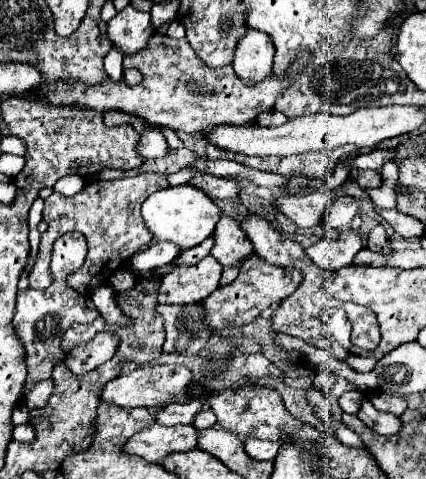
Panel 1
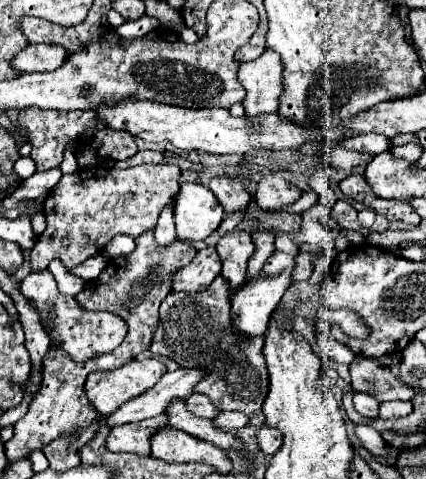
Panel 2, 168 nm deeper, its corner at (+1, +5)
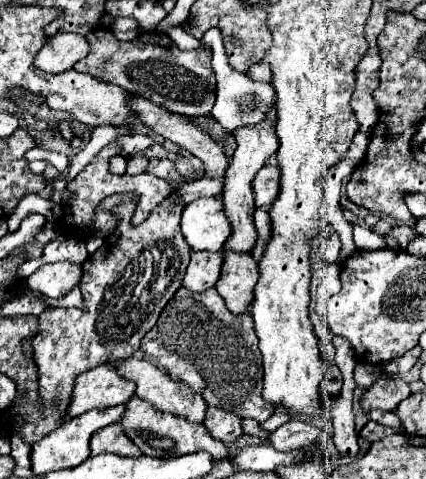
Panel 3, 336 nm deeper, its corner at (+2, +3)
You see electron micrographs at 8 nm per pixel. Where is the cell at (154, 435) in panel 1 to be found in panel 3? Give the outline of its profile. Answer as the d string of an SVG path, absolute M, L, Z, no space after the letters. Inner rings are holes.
M109 424L109 428L99 428L99 432L93 432L91 436L91 456L97 456L101 452L121 454L121 456L139 456L141 450L121 432L119 424Z

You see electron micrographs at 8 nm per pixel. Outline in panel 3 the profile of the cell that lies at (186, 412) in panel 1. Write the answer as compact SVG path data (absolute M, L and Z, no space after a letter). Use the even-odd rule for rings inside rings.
M207 408L205 414L205 428L209 430L209 434L225 444L235 442L237 438L243 436L243 428L241 428L241 418L235 416L233 412L225 412L225 410L217 410L217 408Z

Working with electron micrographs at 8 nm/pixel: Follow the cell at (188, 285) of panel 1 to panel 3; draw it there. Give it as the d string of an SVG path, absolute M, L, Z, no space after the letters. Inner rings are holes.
M191 252L191 262L183 286L193 292L203 292L215 286L221 274L223 254L221 252Z

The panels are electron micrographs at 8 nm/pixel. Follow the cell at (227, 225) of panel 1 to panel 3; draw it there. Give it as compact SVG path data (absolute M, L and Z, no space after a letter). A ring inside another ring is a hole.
M221 250L225 256L221 278L215 288L233 314L245 314L253 302L253 288L259 280L257 262L251 256L233 256L233 252Z

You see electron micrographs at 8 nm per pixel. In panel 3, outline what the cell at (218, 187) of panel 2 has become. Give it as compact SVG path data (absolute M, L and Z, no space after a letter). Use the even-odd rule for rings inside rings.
M129 94L129 104L131 104L131 110L139 116L139 120L141 120L147 128L151 128L155 134L163 136L165 140L175 142L177 146L181 146L181 148L187 150L189 154L201 158L203 164L205 164L207 176L225 176L225 170L229 168L229 162L227 162L227 158L225 158L225 154L223 154L223 148L221 148L217 142L213 142L213 138L211 138L203 128L199 128L189 116L173 114L173 112L169 112L165 106L153 104L151 100L147 100L147 98L139 96L139 94Z

